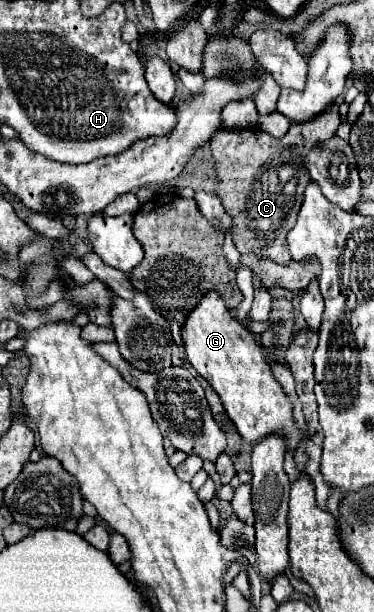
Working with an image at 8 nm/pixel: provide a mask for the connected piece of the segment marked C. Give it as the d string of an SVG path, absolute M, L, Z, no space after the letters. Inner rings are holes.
M332 105L324 115L318 115L316 119L310 119L306 123L292 123L288 133L282 139L274 139L268 133L260 131L258 127L246 127L238 131L218 131L216 137L210 141L214 169L218 187L216 193L222 199L222 205L226 213L232 217L232 239L234 247L240 255L254 253L262 259L270 259L274 263L286 265L290 263L288 247L284 247L284 237L296 223L296 215L300 211L300 203L304 199L304 187L312 183L312 177L308 175L308 169L300 169L300 161L312 151L312 147L322 147L328 139L336 135L336 129L340 127L340 113L338 107Z

